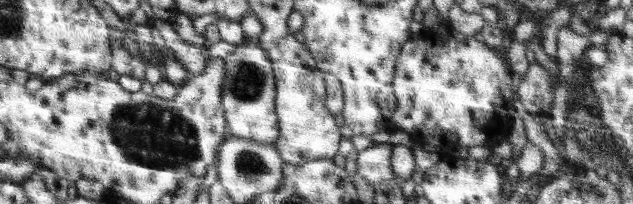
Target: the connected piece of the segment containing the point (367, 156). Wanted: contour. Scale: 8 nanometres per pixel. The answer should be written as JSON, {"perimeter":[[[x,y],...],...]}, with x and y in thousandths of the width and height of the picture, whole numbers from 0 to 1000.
{"perimeter":[[[618,696],[592,701],[585,725],[564,745],[564,848],[591,922],[603,887],[626,873],[618,828],[619,730]]]}

